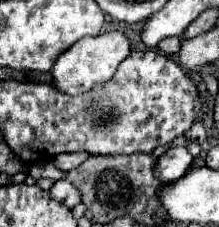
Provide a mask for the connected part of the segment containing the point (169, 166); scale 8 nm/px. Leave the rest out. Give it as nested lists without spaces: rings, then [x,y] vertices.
[[[185,146],[169,148],[167,154],[157,158],[157,162],[153,166],[153,176],[161,182],[177,180],[191,166],[191,160],[193,160],[193,156],[187,152]]]

